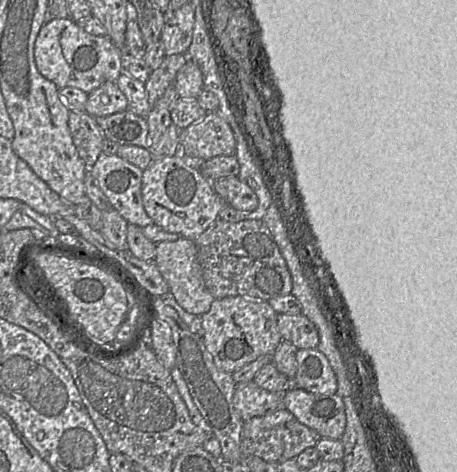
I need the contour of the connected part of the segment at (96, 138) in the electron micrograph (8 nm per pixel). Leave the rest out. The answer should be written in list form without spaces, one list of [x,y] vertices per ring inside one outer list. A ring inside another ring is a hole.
[[[70,111],[68,126],[80,157],[87,169],[91,168],[103,152],[103,142],[105,140],[95,117],[85,111]]]

